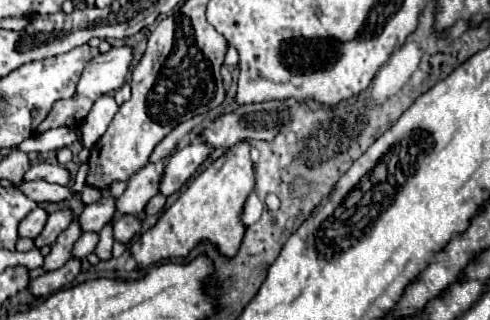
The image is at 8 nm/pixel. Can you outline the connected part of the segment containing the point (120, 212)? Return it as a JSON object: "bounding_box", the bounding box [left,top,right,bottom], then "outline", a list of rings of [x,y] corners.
{"bounding_box":[109,162,163,224],"outline":[[[149,162],[145,168],[133,174],[127,182],[125,192],[115,200],[115,214],[109,224],[113,224],[119,216],[125,216],[125,214],[141,214],[149,198],[159,192],[157,182],[161,174],[163,174],[163,162],[157,162],[157,164]]]}

